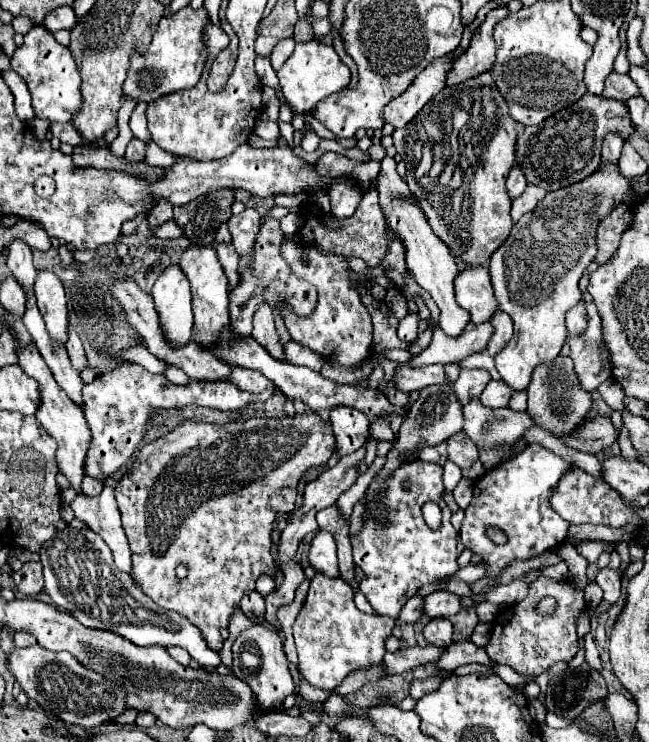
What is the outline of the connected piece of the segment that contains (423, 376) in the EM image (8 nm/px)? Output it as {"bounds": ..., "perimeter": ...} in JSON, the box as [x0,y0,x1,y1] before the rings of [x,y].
{"bounds":[397,364,449,392],"perimeter":[[[443,364],[425,366],[425,368],[417,368],[417,370],[397,368],[397,390],[415,392],[415,390],[421,390],[421,388],[433,386],[433,384],[449,384]]]}

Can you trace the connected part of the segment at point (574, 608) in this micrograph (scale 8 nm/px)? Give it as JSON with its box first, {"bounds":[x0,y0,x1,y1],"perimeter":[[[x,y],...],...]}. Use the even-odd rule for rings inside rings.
{"bounds":[485,576,587,676],"perimeter":[[[539,576],[529,586],[529,594],[519,604],[507,606],[495,616],[491,640],[485,646],[485,652],[489,654],[489,658],[495,664],[507,664],[513,670],[517,670],[519,674],[539,676],[555,662],[559,662],[559,660],[569,662],[575,656],[575,652],[577,652],[575,622],[577,622],[577,616],[581,616],[581,612],[585,608],[587,606],[585,606],[583,592],[579,592],[571,580],[555,580],[555,578]],[[543,596],[553,596],[559,604],[555,616],[551,616],[551,618],[537,616],[537,612],[535,612],[535,606],[539,602],[539,598],[543,598]]]}

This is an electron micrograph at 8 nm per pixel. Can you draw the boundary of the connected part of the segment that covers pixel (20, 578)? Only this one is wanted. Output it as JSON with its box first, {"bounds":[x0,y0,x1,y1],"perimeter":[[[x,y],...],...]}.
{"bounds":[13,562,43,596],"perimeter":[[[27,562],[27,564],[23,564],[23,568],[13,574],[17,590],[25,592],[27,596],[33,596],[33,594],[41,592],[43,590],[41,574],[43,574],[41,562]]]}

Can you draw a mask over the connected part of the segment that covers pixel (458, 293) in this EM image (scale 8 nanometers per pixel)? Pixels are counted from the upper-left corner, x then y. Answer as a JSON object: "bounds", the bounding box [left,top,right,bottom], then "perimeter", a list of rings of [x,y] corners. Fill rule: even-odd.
{"bounds":[455,266,497,324],"perimeter":[[[477,266],[459,272],[459,276],[455,278],[455,300],[471,314],[473,324],[487,322],[497,310],[489,270],[485,266]]]}

